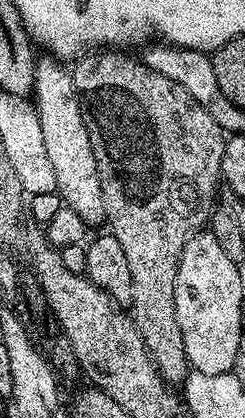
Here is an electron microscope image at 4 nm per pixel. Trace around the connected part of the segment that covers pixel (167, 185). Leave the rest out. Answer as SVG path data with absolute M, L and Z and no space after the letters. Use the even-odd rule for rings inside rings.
M94 51L89 55L77 58L73 66L74 82L78 88L78 98L82 104L84 123L88 127L88 135L92 139L92 151L96 155L96 171L100 171L100 191L104 191L104 211L106 212L105 224L109 232L113 233L116 239L120 239L120 248L124 250L124 256L128 259L128 271L132 271L132 299L128 306L128 312L134 321L136 331L140 331L140 339L144 339L144 347L152 355L154 365L158 373L171 386L178 387L185 382L187 373L191 372L190 360L186 358L184 351L184 335L180 331L180 323L176 323L176 267L180 263L180 255L184 251L184 243L193 235L199 232L209 222L214 205L214 191L218 185L222 168L220 159L224 155L224 143L227 134L217 125L215 119L209 114L206 107L192 97L180 85L164 75L157 74L142 63L137 56L129 57L126 51Z

